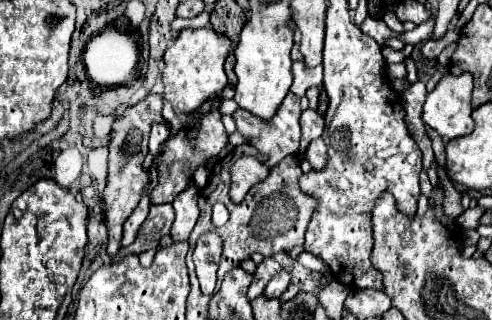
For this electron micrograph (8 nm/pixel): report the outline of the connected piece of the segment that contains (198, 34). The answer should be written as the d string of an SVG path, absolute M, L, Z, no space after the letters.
M212 26L206 28L186 28L180 30L174 44L164 54L164 100L168 100L176 114L190 114L198 110L206 100L220 94L224 86L228 86L228 78L224 72L224 62L228 56L230 38L226 34L218 34Z

